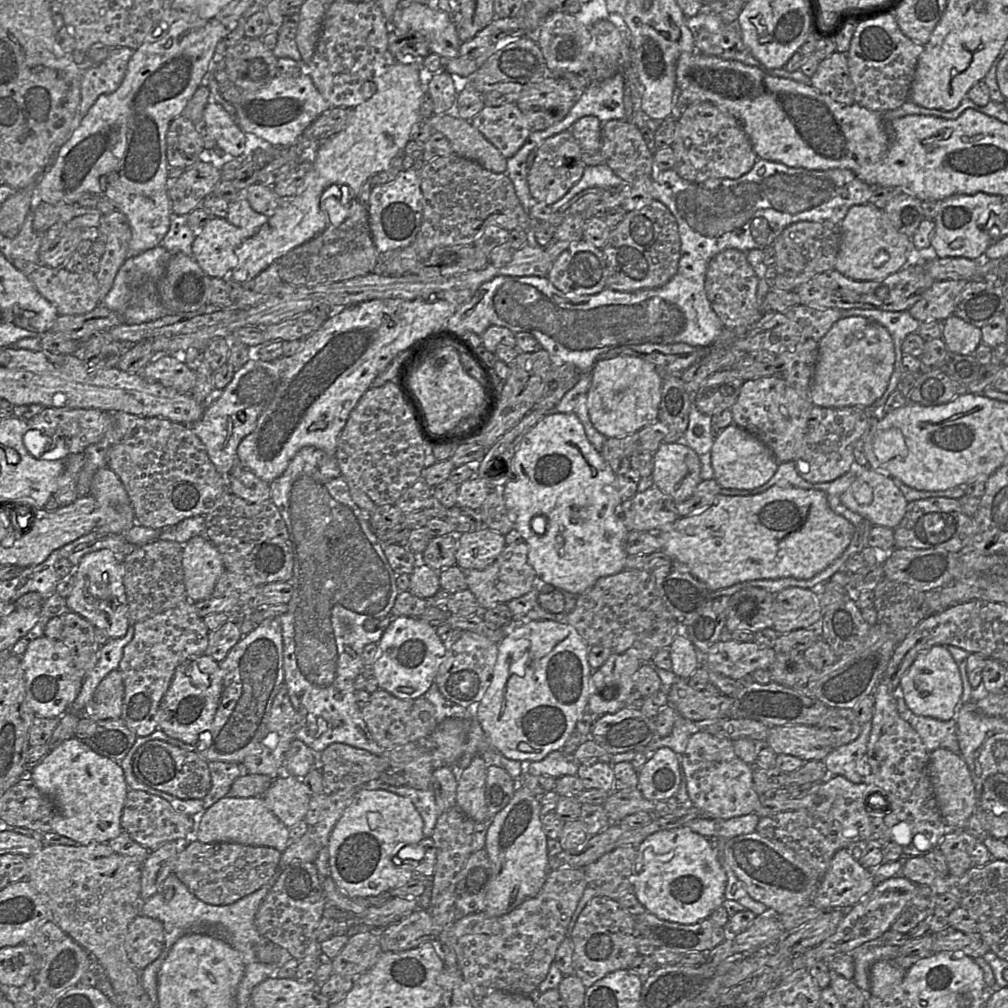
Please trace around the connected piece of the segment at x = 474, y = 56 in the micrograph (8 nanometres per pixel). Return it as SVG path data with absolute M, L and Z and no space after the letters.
M521 15L508 18L494 18L474 38L462 42L459 55L444 59L444 71L451 75L469 77L494 53L511 41L526 36L526 27Z

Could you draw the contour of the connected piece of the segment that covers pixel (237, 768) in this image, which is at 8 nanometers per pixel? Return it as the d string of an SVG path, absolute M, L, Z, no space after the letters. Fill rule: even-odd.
M209 762L212 786L205 796L203 809L209 809L220 799L226 797L233 782L244 774L242 765L235 762Z

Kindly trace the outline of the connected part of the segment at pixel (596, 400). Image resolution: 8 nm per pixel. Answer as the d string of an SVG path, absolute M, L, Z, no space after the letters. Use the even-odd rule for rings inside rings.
M632 355L598 359L592 368L587 409L595 429L606 438L624 437L658 419L663 379L653 365Z

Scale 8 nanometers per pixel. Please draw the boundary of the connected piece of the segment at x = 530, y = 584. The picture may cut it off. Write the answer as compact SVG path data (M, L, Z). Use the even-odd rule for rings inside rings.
M522 541L506 545L497 559L484 570L463 570L470 590L475 596L480 610L484 611L497 604L506 604L517 599L534 588L536 573L528 562L528 545Z

